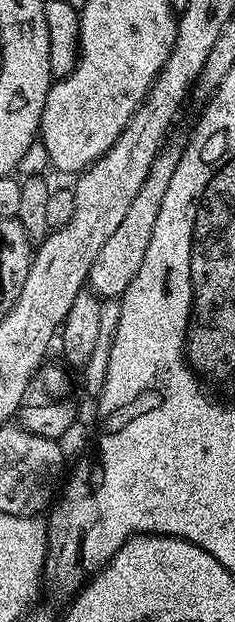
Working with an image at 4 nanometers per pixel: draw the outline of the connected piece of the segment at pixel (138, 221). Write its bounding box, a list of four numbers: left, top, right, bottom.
[87,142,183,299]

